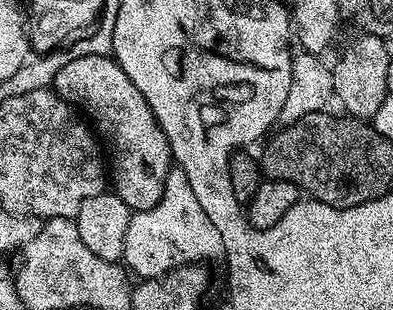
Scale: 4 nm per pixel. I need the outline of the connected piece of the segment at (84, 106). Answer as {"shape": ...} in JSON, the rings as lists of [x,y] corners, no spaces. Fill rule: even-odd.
{"shape":[[[110,54],[76,56],[76,60],[68,60],[68,64],[64,64],[64,68],[60,68],[60,72],[56,72],[52,89],[63,100],[81,111],[103,139],[105,139],[104,137],[110,138],[108,174],[112,179],[113,193],[118,194],[120,200],[124,200],[124,204],[128,204],[128,208],[132,212],[152,208],[162,198],[166,178],[172,169],[170,145],[148,104],[148,100],[144,100],[144,96],[140,96],[136,84],[132,84],[132,80],[128,80],[124,68],[120,68],[120,64],[115,62]]]}

